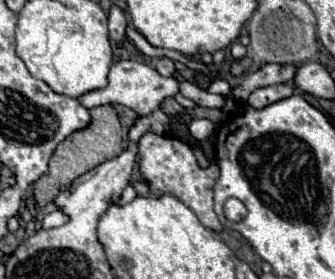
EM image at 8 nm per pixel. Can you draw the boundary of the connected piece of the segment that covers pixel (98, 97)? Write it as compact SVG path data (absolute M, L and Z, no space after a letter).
M117 61L111 65L109 69L109 83L103 89L95 89L95 91L87 91L81 97L77 97L77 101L87 107L99 107L99 105L125 105L131 107L137 115L147 115L151 111L155 111L161 101L165 97L173 97L179 91L179 83L173 77L161 77L153 67L145 65L145 63L137 63L137 61Z

